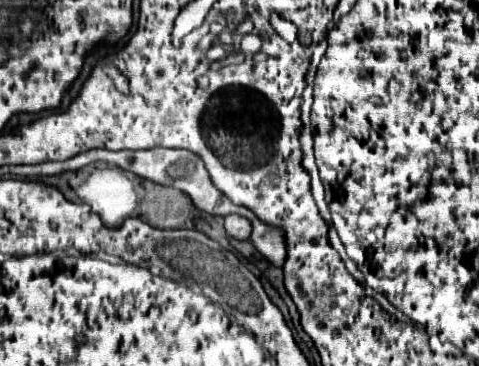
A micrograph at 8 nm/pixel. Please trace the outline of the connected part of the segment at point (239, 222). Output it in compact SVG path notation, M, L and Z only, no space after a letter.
M241 215L225 217L225 229L235 239L249 239L249 231L251 231L249 221L245 217L241 217Z

